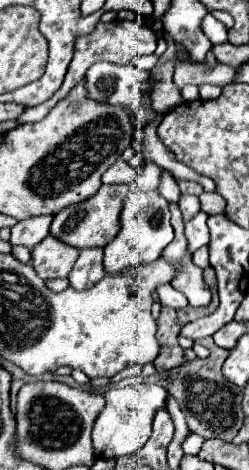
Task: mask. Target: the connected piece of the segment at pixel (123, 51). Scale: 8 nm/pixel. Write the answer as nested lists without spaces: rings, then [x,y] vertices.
[[[115,20],[112,22],[99,22],[96,29],[90,33],[90,35],[84,35],[84,37],[78,37],[76,39],[76,45],[74,45],[74,57],[72,57],[72,63],[68,67],[68,73],[66,73],[66,79],[62,83],[62,87],[44,103],[36,105],[36,107],[30,107],[22,113],[22,117],[18,119],[18,123],[34,123],[34,121],[40,121],[48,115],[48,111],[58,103],[62,101],[64,97],[68,97],[68,93],[82,81],[86,69],[96,63],[96,61],[110,61],[110,63],[116,63],[116,65],[124,65],[128,61],[132,61],[134,57],[138,55],[150,55],[154,53],[154,49],[157,48],[157,38],[149,26],[144,23],[138,24],[136,20]]]

